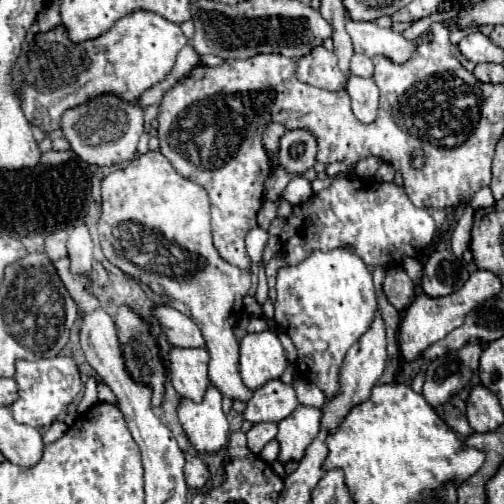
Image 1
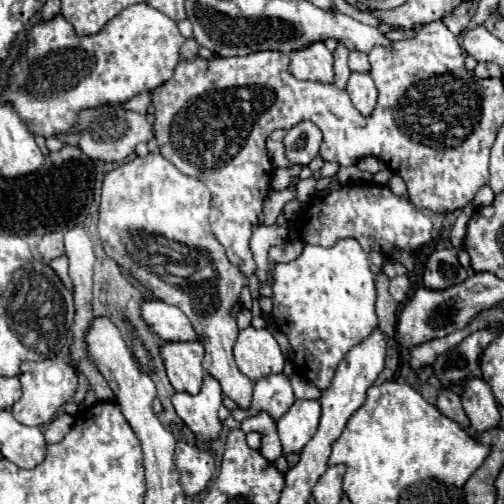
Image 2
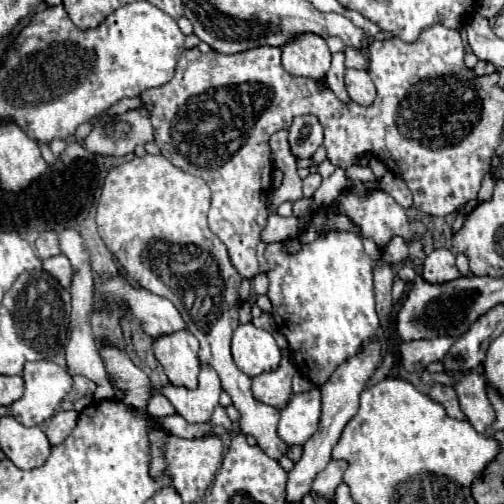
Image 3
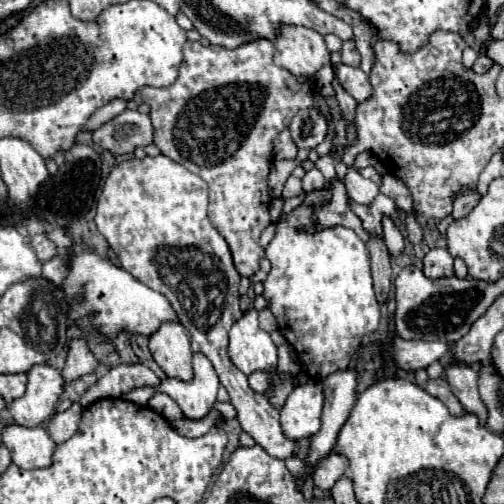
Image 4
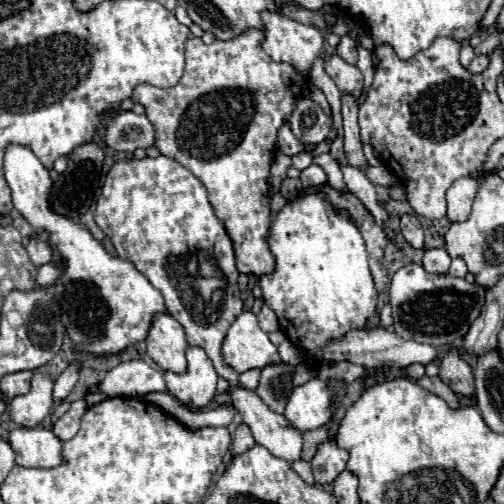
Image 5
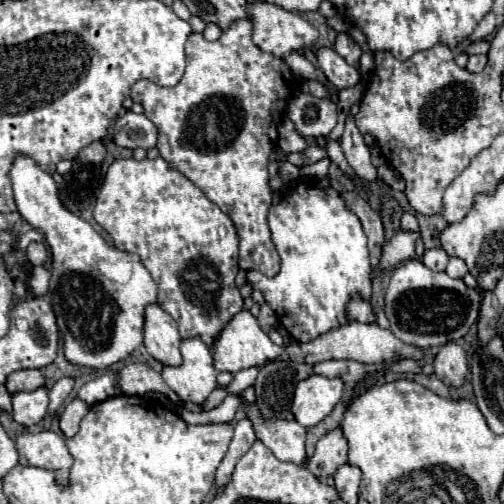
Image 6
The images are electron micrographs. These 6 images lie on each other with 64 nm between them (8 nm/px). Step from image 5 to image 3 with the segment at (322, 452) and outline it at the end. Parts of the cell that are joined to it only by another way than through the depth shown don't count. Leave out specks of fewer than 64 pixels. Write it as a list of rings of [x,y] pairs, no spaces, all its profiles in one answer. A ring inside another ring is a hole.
[[[330,460],[328,466],[316,474],[314,482],[312,482],[312,490],[328,500],[332,500],[336,486],[342,482],[342,474],[348,468],[346,460]]]

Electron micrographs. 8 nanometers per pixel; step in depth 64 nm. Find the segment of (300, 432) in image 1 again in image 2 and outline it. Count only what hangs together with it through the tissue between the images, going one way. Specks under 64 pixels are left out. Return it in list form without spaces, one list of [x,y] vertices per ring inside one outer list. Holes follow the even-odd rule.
[[[296,400],[290,410],[278,420],[278,436],[284,454],[300,452],[306,442],[316,434],[320,422],[318,400]]]

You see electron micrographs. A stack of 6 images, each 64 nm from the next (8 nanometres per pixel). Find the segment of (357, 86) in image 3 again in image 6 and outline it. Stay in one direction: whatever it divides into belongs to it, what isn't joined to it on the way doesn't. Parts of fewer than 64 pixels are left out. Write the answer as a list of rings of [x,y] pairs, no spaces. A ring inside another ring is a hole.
[[[318,48],[316,50],[316,60],[320,70],[326,74],[326,78],[336,86],[336,88],[350,88],[360,82],[360,72],[346,64],[342,56],[338,56],[332,48]]]

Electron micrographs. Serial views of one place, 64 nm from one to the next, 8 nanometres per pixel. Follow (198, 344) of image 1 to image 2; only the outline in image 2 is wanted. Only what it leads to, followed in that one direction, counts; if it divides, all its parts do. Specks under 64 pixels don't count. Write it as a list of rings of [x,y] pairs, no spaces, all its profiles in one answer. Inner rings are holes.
[[[144,300],[140,304],[140,314],[150,330],[166,342],[196,340],[192,324],[188,324],[188,318],[172,304],[162,300]]]

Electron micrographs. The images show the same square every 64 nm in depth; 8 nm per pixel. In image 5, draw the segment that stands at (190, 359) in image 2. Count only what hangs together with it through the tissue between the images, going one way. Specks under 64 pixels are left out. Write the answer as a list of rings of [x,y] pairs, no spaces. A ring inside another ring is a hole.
[[[154,314],[152,326],[146,336],[148,356],[170,372],[184,372],[184,348],[188,348],[184,328],[170,314]]]

